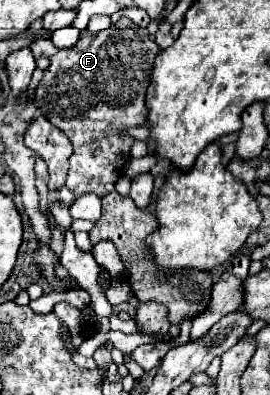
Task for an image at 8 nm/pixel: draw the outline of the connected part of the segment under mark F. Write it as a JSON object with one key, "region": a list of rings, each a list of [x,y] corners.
{"region":[[[123,17],[99,33],[83,29],[81,39],[73,47],[61,49],[51,57],[51,65],[45,69],[35,97],[37,105],[41,105],[41,113],[49,117],[73,145],[65,185],[75,197],[85,193],[105,197],[115,191],[115,183],[125,173],[133,145],[133,139],[123,135],[123,129],[145,125],[145,91],[157,53],[159,45],[149,37],[147,29]]]}

